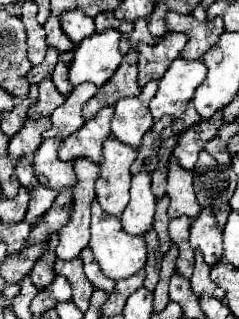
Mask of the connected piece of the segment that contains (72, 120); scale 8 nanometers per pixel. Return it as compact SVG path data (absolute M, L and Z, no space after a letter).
M83 83L83 85L75 85L73 91L65 97L65 103L55 109L55 113L51 113L51 129L43 133L45 139L49 137L59 137L65 139L67 135L71 135L73 131L77 131L85 119L81 113L81 105L91 99L97 93L97 87L91 83Z

